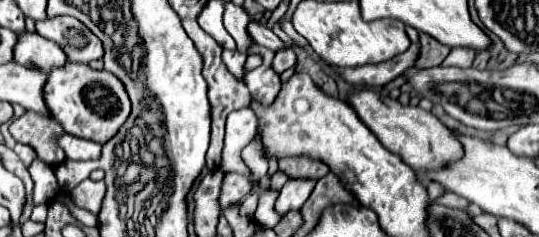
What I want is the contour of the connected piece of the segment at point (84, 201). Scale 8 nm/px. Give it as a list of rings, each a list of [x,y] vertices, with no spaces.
[[[86,178],[84,182],[80,182],[72,192],[72,200],[80,206],[80,208],[86,208],[90,210],[92,214],[98,214],[100,208],[102,208],[102,200],[104,200],[104,194],[106,194],[106,184],[104,180],[90,180]]]

